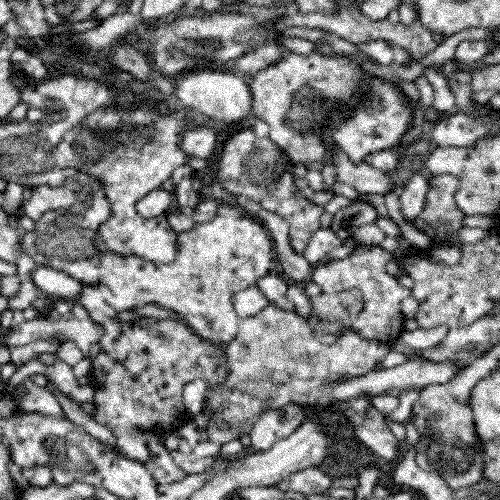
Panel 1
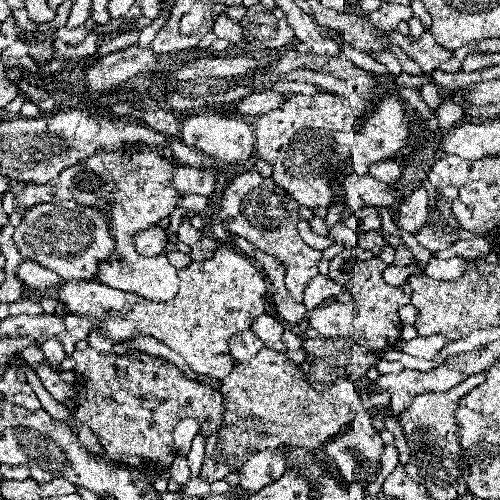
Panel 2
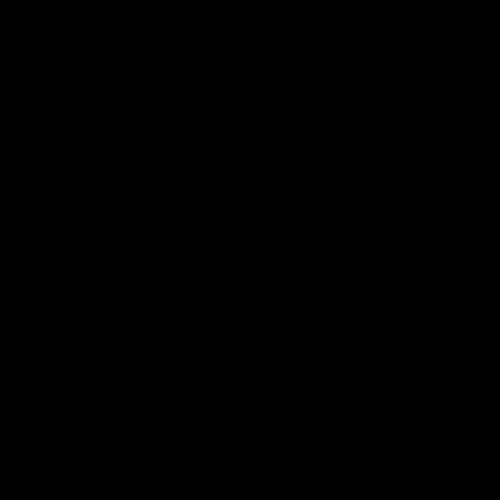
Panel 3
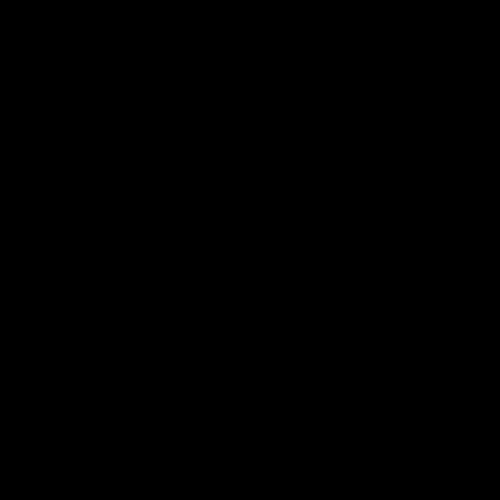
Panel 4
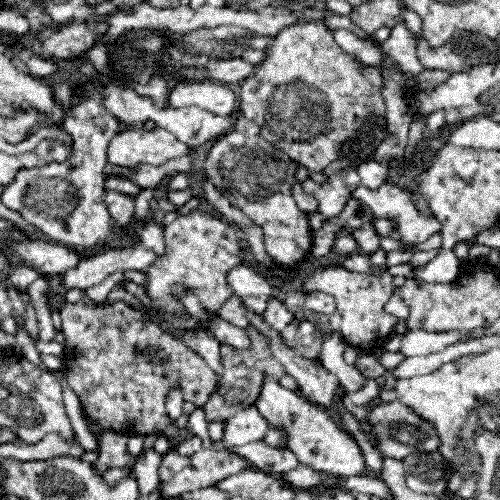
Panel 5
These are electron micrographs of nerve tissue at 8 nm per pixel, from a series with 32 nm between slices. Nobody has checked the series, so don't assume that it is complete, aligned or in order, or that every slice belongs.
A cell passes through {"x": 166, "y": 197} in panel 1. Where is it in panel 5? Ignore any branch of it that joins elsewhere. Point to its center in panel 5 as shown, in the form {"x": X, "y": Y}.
{"x": 121, "y": 206}

